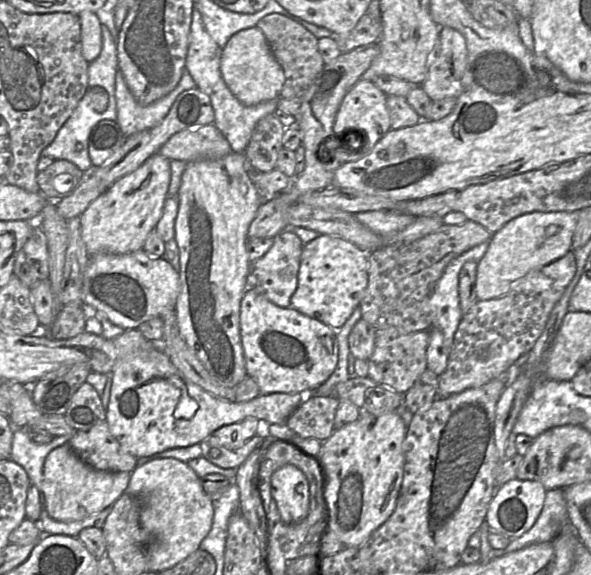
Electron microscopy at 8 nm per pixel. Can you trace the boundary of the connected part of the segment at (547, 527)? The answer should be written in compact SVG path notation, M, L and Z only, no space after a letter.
M564 489L548 490L544 507L535 524L522 536L512 539L506 548L493 548L490 557L501 557L532 544L550 541L563 529L567 529L568 525L571 524Z

